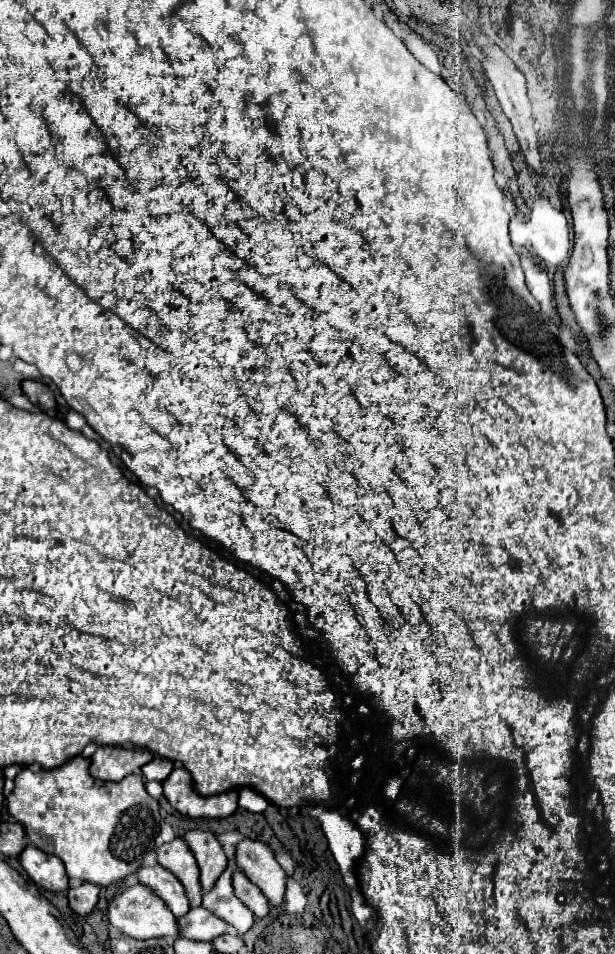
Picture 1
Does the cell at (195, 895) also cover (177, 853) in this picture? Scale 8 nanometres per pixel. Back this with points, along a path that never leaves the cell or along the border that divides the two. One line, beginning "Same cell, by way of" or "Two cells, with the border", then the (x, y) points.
Same cell, by way of (182, 875)

